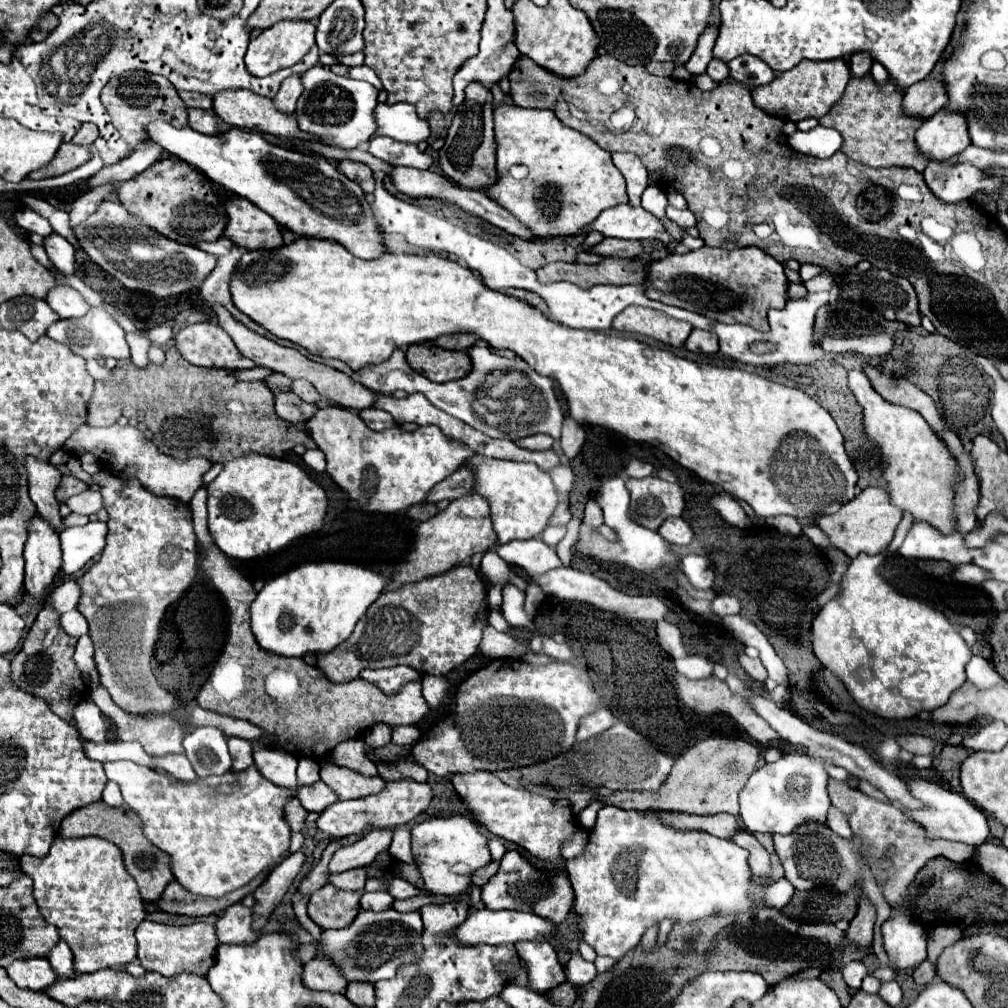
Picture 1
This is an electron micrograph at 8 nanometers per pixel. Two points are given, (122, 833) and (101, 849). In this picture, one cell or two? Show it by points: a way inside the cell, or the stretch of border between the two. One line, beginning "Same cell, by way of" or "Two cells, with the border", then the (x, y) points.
Two cells, with the border (59, 834), (65, 838), (96, 836), (117, 845), (118, 849), (122, 852), (126, 871), (136, 880), (140, 895), (145, 902)

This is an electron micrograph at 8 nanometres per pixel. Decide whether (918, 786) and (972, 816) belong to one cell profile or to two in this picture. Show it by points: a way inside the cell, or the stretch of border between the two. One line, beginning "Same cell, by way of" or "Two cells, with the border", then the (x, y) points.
Same cell, by way of (945, 803)

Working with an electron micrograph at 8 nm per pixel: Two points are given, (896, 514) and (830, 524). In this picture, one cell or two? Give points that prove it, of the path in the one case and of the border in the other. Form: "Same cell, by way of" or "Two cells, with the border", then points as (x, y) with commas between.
Same cell, by way of (890, 510), (851, 518)

